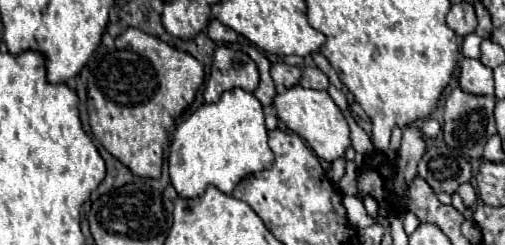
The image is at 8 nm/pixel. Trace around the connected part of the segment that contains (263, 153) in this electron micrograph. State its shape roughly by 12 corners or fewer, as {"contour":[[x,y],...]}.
{"contour":[[241,88],[177,126],[181,198],[231,194],[271,168],[261,104]]}

